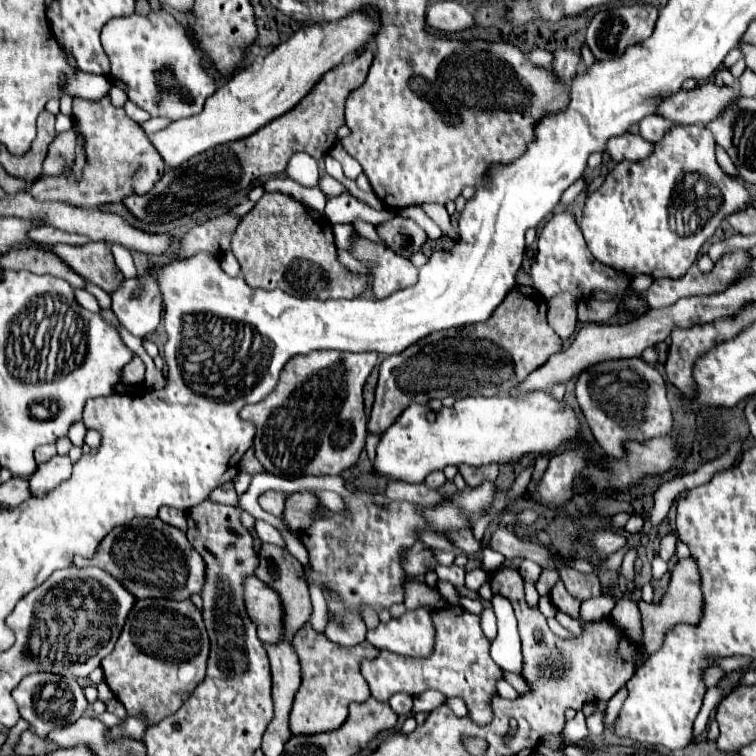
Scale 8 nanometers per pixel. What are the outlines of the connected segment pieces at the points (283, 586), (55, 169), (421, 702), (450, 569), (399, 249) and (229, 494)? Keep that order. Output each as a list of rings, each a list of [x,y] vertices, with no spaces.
[[[263,544],[259,548],[259,568],[255,570],[255,576],[259,580],[263,580],[265,584],[273,586],[273,590],[279,592],[283,608],[285,608],[285,628],[287,628],[287,638],[291,638],[311,616],[311,600],[309,600],[309,588],[307,588],[307,580],[303,576],[303,566],[285,550],[279,546],[271,546],[271,544]]]
[[[72,129],[56,135],[53,142],[49,145],[41,177],[61,175],[72,169],[75,160],[76,143],[74,141],[66,141],[75,140],[72,138],[75,138]]]
[[[427,690],[423,694],[419,694],[413,702],[413,710],[411,714],[419,714],[419,712],[433,712],[435,708],[439,708],[441,704],[447,702],[447,696],[435,690]]]
[[[437,564],[437,566],[435,566],[435,572],[437,572],[439,580],[451,582],[453,586],[463,586],[463,578],[465,578],[465,570],[463,570],[463,568],[459,568],[459,566],[441,566],[441,564]]]
[[[395,216],[393,220],[377,226],[375,230],[395,254],[399,254],[407,260],[413,254],[417,254],[421,250],[423,242],[427,240],[425,232],[413,220],[407,220],[401,216]]]
[[[225,482],[223,486],[215,488],[213,494],[211,494],[211,500],[215,502],[223,502],[223,504],[231,504],[231,506],[237,506],[237,492],[233,488],[233,482]]]

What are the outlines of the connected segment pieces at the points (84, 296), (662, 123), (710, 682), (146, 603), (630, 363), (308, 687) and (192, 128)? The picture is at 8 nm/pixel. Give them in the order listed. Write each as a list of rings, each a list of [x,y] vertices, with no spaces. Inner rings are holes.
[[[75,290],[75,298],[79,298],[79,304],[91,312],[99,312],[99,302],[93,294],[89,294],[87,290]]]
[[[651,114],[651,116],[647,116],[639,122],[639,136],[647,142],[659,142],[659,138],[671,126],[673,126],[673,122],[667,122],[665,118],[659,118],[657,114]]]
[[[707,668],[703,678],[705,678],[707,686],[717,686],[721,682],[721,678],[725,678],[725,670],[721,670],[721,668]]]
[[[137,600],[115,650],[101,660],[105,682],[129,716],[143,714],[151,724],[175,714],[205,678],[209,638],[201,610],[191,600]]]
[[[643,358],[609,360],[585,368],[577,376],[575,396],[597,444],[607,454],[619,454],[619,446],[623,446],[627,438],[649,440],[673,430],[671,406],[665,396],[665,380],[661,372]]]
[[[309,624],[309,640],[301,640],[301,632],[295,634],[291,640],[299,662],[301,662],[301,686],[295,694],[295,702],[291,708],[291,732],[295,736],[311,736],[321,732],[333,732],[343,726],[343,722],[349,716],[349,704],[351,702],[363,702],[369,698],[369,686],[367,680],[359,672],[361,654],[363,658],[375,658],[379,654],[379,648],[371,646],[369,642],[357,644],[353,648],[343,648],[335,642],[331,642],[325,632],[315,632]],[[325,658],[337,658],[337,662],[327,664]],[[345,658],[357,658],[357,660],[345,660]]]
[[[365,12],[349,14],[347,18],[341,18],[337,22],[307,24],[297,30],[287,42],[273,48],[263,60],[235,72],[211,98],[207,98],[201,114],[171,122],[167,128],[149,134],[147,138],[161,154],[167,168],[181,166],[183,162],[187,162],[187,158],[207,152],[219,144],[243,140],[271,120],[295,108],[325,72],[339,66],[345,56],[351,56],[357,46],[361,48],[369,40],[369,36],[377,32],[377,20],[373,20]]]

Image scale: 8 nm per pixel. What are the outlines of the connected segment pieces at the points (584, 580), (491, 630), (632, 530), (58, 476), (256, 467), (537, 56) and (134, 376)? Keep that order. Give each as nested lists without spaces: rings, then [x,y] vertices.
[[[561,570],[559,572],[569,594],[579,598],[579,600],[589,600],[593,596],[599,596],[601,594],[601,582],[599,582],[599,576],[595,572],[591,574],[579,574],[575,570]]]
[[[485,606],[481,612],[481,630],[489,640],[495,640],[497,636],[497,620],[495,620],[495,612],[491,606]]]
[[[631,514],[627,524],[625,524],[625,532],[629,534],[639,534],[643,530],[643,524],[645,524],[645,516],[639,516],[639,514]]]
[[[53,456],[51,460],[39,464],[35,474],[29,478],[31,494],[39,496],[47,490],[53,490],[61,482],[71,478],[71,460],[69,456]]]
[[[253,448],[247,450],[247,452],[243,455],[239,465],[241,471],[247,472],[249,474],[261,473],[265,471],[263,466],[256,458]]]
[[[533,50],[533,52],[529,52],[527,58],[529,58],[533,64],[543,66],[543,68],[549,68],[549,66],[553,64],[553,52],[549,52],[549,50]]]
[[[133,358],[125,368],[123,368],[123,384],[141,384],[143,382],[143,362],[141,358]]]

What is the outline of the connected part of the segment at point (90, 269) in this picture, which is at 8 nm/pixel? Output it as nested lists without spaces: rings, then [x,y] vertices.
[[[89,242],[85,246],[47,246],[55,250],[77,274],[97,284],[105,292],[115,292],[123,282],[123,274],[117,268],[107,242]]]

